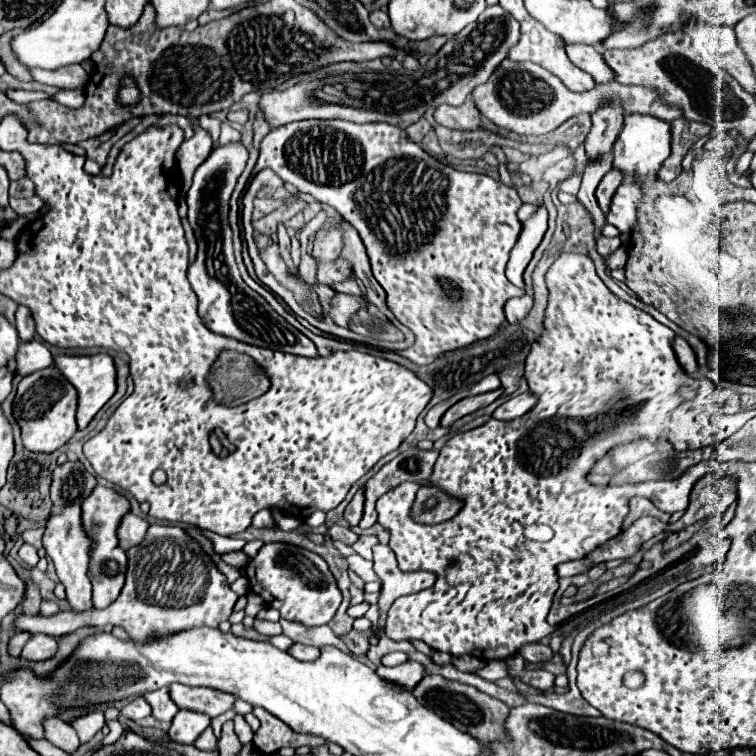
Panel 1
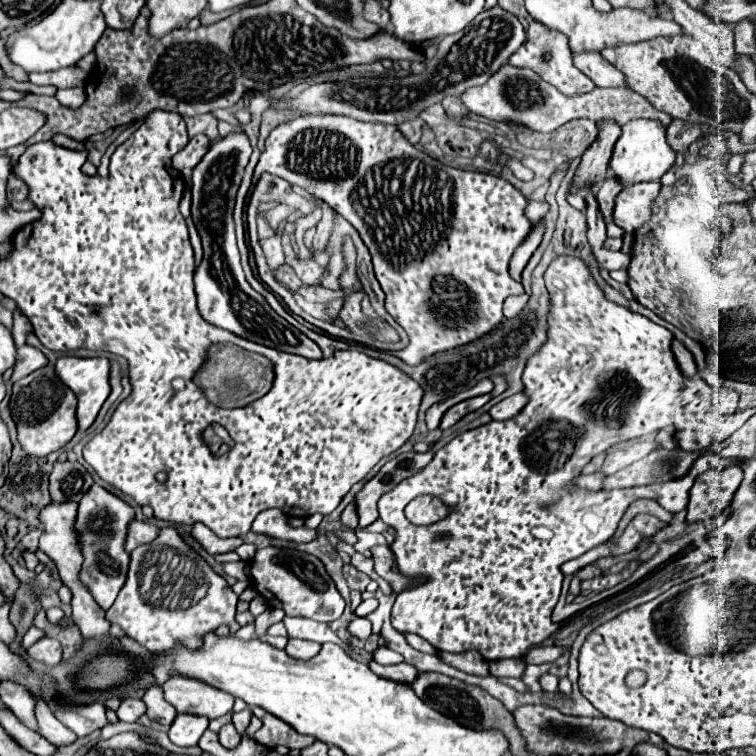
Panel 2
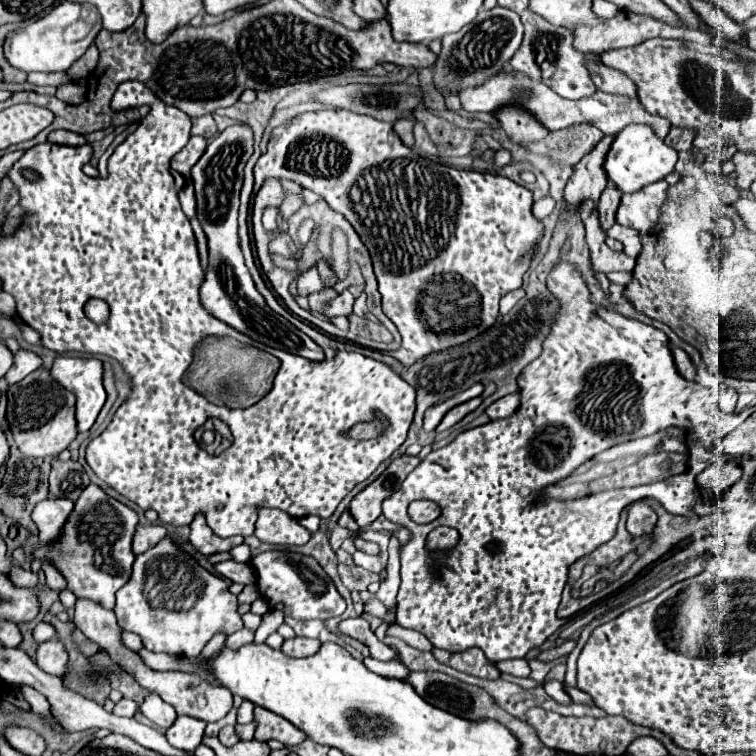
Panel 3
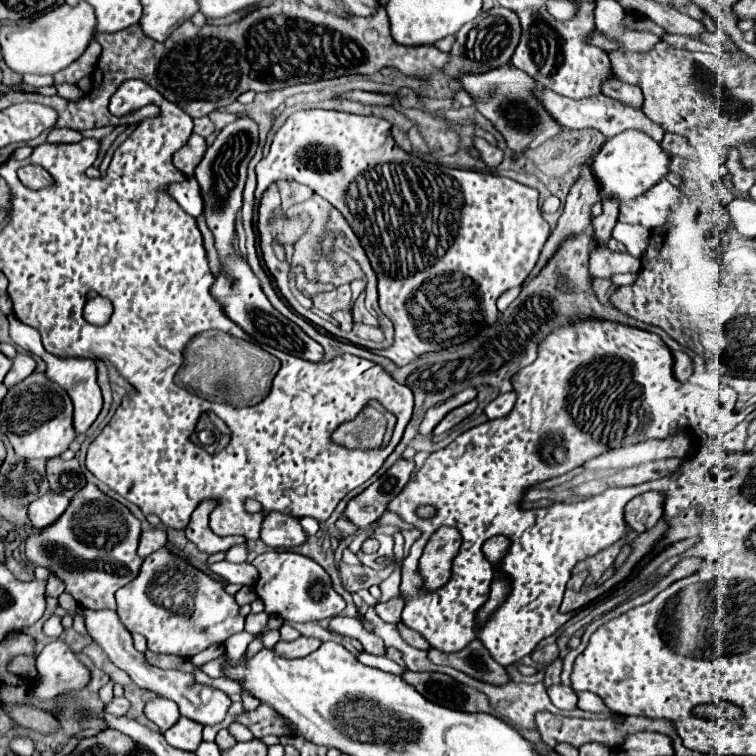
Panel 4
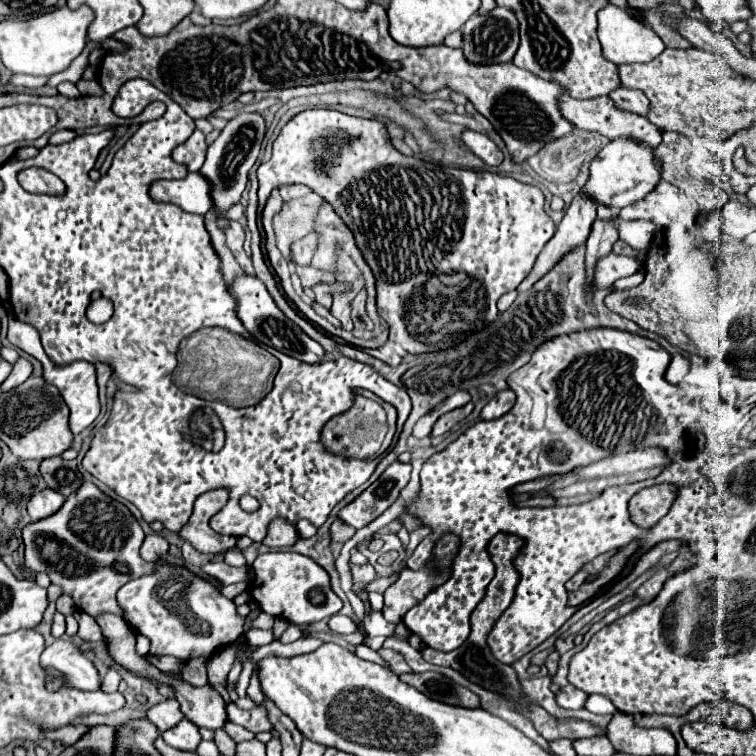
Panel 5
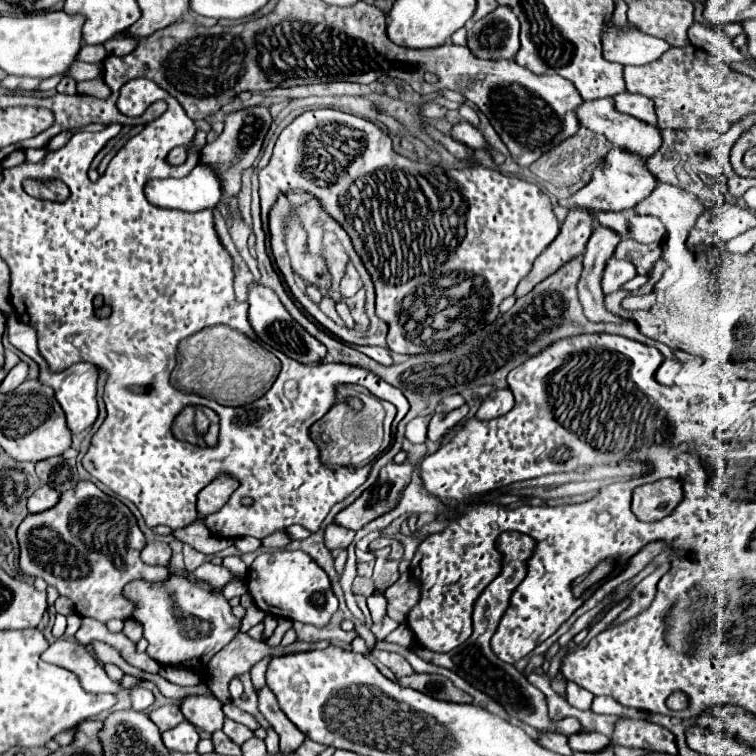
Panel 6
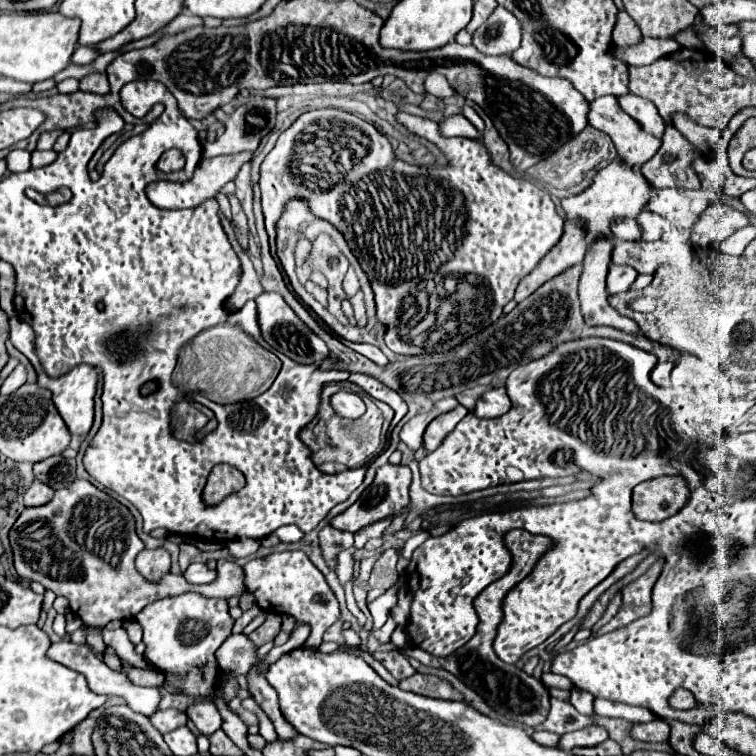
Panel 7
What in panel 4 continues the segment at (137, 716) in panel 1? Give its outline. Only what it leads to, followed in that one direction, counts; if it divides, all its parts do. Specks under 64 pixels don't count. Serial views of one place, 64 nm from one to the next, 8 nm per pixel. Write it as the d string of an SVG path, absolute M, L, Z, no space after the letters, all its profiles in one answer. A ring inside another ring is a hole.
M114 696L110 704L104 704L104 710L106 710L108 714L112 714L112 716L124 716L128 708L130 708L130 702L128 702L124 696L120 696L120 698Z

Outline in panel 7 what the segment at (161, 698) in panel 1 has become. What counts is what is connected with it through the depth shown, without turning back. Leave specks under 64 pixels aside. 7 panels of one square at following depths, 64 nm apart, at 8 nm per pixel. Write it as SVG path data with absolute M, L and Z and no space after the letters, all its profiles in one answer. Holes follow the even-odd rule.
M168 708L168 710L156 712L150 720L152 720L154 728L156 728L160 734L166 734L166 732L172 732L172 730L184 726L186 720L188 720L188 716L186 716L184 712L178 712L178 710L174 710L174 708Z

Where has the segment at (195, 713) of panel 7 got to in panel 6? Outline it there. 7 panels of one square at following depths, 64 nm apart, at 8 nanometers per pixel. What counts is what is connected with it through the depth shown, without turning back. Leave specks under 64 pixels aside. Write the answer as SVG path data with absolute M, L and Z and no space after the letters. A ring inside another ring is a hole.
M188 696L180 708L186 720L204 732L212 734L222 728L222 702L214 696Z

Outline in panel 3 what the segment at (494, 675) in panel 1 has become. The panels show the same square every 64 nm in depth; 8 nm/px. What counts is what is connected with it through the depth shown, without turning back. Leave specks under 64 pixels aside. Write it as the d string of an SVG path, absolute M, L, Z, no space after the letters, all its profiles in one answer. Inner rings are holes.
M522 658L522 660L508 660L508 662L500 662L496 664L500 672L506 672L506 674L514 674L514 676L530 676L530 666L528 662Z

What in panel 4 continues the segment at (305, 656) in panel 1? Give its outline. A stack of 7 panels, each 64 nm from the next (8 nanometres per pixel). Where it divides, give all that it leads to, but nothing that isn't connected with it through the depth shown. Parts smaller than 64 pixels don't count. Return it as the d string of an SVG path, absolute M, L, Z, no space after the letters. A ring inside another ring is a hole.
M300 636L298 640L292 640L292 642L278 642L272 650L278 654L278 656L284 656L284 658L302 658L302 656L308 656L312 654L314 650L318 650L322 642L318 638L304 638Z

